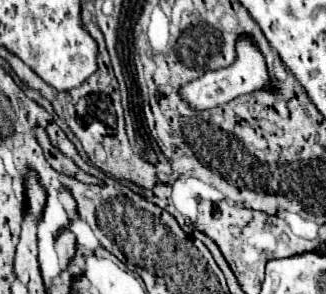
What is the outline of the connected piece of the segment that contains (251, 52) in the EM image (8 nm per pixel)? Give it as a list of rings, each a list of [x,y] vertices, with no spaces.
[[[241,34],[237,38],[235,50],[237,50],[237,58],[235,58],[235,62],[231,66],[215,70],[215,72],[205,72],[201,78],[197,78],[197,80],[193,80],[193,82],[189,82],[189,84],[185,84],[185,86],[179,88],[179,94],[181,94],[183,102],[191,110],[203,112],[203,110],[221,106],[221,104],[225,104],[225,102],[241,96],[241,94],[251,94],[251,92],[257,92],[257,90],[269,90],[269,88],[273,88],[269,72],[267,72],[265,56],[255,46],[253,38],[247,36],[247,34]]]

